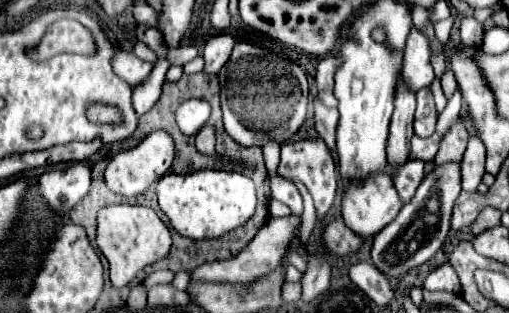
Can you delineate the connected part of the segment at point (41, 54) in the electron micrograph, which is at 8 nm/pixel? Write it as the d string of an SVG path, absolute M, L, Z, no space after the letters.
M71 19L55 21L51 27L47 27L45 37L35 45L35 49L29 49L29 57L37 61L47 61L51 55L57 53L79 53L87 55L95 51L95 43L91 39L91 33L87 29Z

